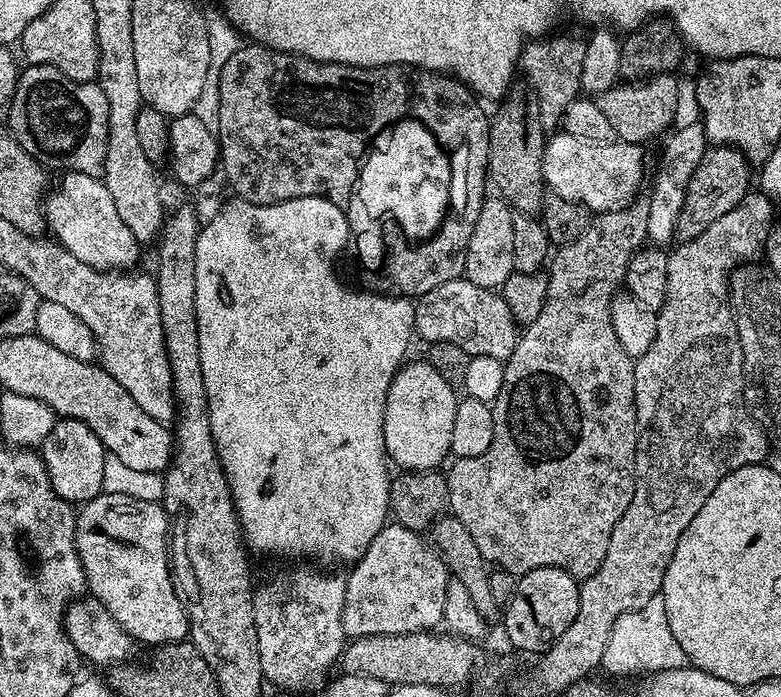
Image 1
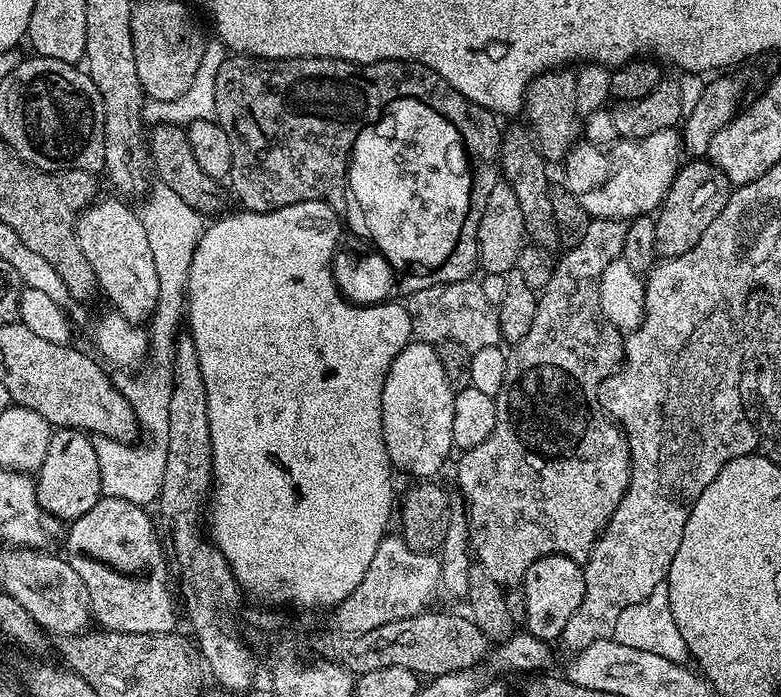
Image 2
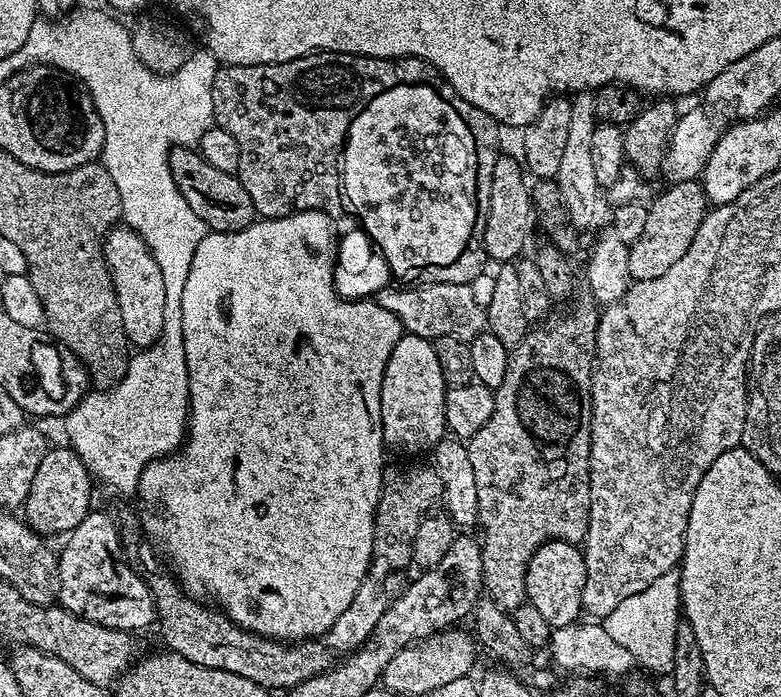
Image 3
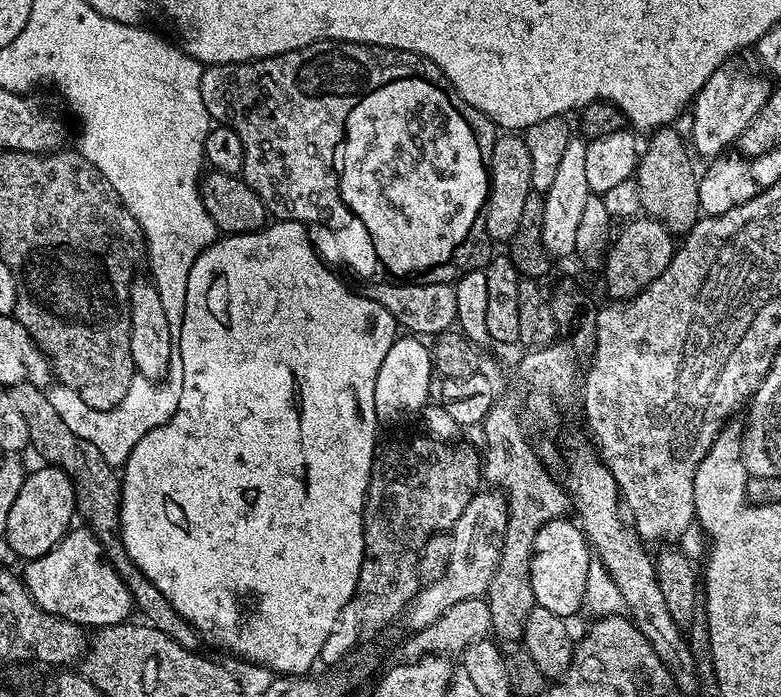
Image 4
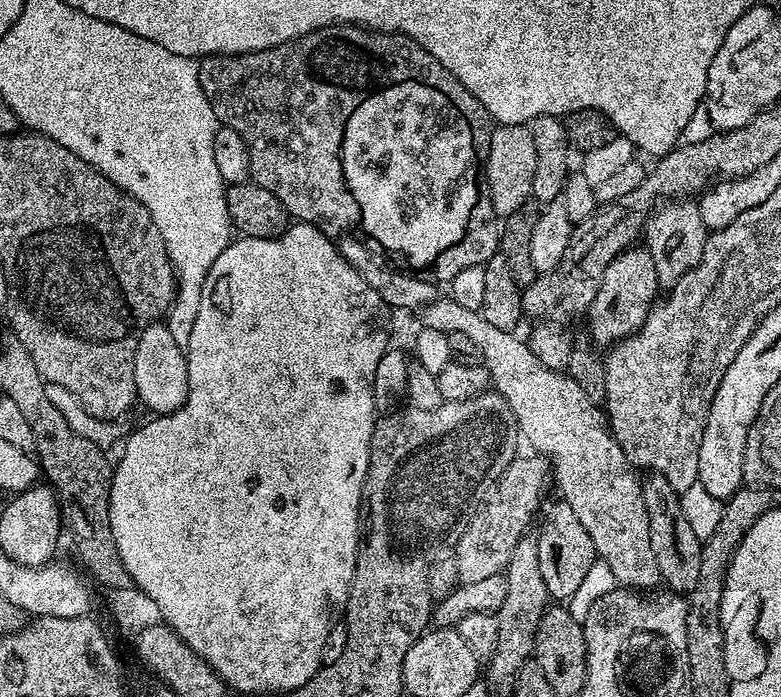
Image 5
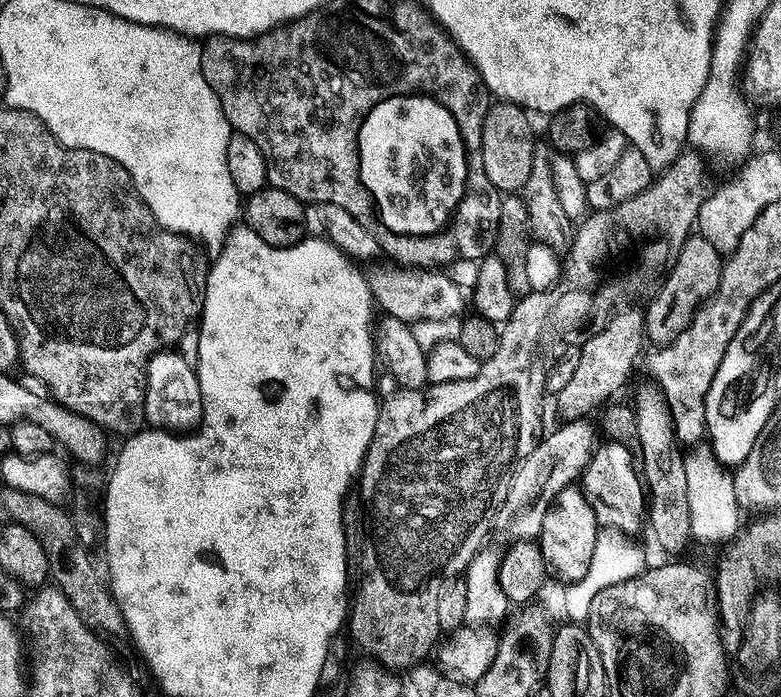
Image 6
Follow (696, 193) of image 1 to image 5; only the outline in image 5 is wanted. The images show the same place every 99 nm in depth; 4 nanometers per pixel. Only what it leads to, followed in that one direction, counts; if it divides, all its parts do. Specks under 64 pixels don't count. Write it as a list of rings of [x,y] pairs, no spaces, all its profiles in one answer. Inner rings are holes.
[[[633,246],[619,252],[616,260],[606,266],[606,274],[602,274],[602,286],[598,286],[598,294],[586,313],[588,328],[592,331],[591,343],[596,346],[615,346],[635,334],[652,313],[658,300],[656,292],[660,291],[654,258],[647,247]]]

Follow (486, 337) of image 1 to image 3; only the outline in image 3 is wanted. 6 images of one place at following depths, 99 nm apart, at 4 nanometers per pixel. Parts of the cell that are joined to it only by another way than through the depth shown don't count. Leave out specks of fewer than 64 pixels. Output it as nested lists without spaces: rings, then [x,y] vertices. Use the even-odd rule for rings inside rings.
[[[430,283],[414,288],[414,290],[387,288],[376,292],[374,297],[376,304],[390,310],[398,318],[401,327],[409,335],[430,341],[446,336],[472,341],[486,330],[487,311],[477,303],[469,284]]]

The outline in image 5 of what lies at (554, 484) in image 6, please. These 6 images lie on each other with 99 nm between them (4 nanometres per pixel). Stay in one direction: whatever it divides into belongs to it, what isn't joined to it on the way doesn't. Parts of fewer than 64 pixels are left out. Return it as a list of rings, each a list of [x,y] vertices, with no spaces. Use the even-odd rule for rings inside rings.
[[[539,454],[529,455],[521,455],[506,466],[499,480],[491,485],[490,491],[483,497],[484,508],[477,507],[463,525],[460,541],[454,549],[460,584],[484,581],[503,573],[510,562],[510,554],[514,554],[514,546],[518,546],[518,542],[531,529],[528,528],[531,524],[533,527],[545,503],[544,491],[548,484],[550,488],[550,460]]]

